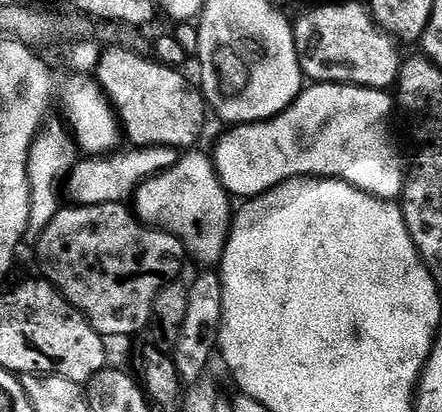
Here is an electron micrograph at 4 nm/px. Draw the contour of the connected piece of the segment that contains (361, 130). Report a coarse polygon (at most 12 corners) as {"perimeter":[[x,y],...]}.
{"perimeter":[[305,86],[228,129],[214,162],[247,201],[292,178],[404,194],[394,99]]}

